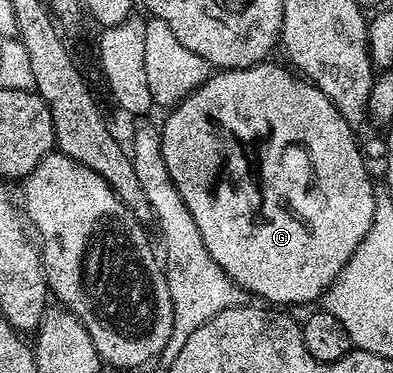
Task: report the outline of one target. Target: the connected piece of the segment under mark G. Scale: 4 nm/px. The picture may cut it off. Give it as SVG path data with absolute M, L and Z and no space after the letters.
M270 63L252 64L247 68L224 68L207 75L199 88L193 88L183 100L167 111L170 113L167 114L166 121L160 124L160 141L164 166L167 167L171 182L194 219L203 246L228 279L244 293L259 296L262 299L259 301L270 306L306 304L309 300L317 301L329 288L364 234L374 224L376 193L374 184L370 181L370 172L366 169L366 160L354 141L355 129L342 117L340 110L336 110L336 106L332 106L327 96L309 80L295 74L289 67L281 68L278 64Z

